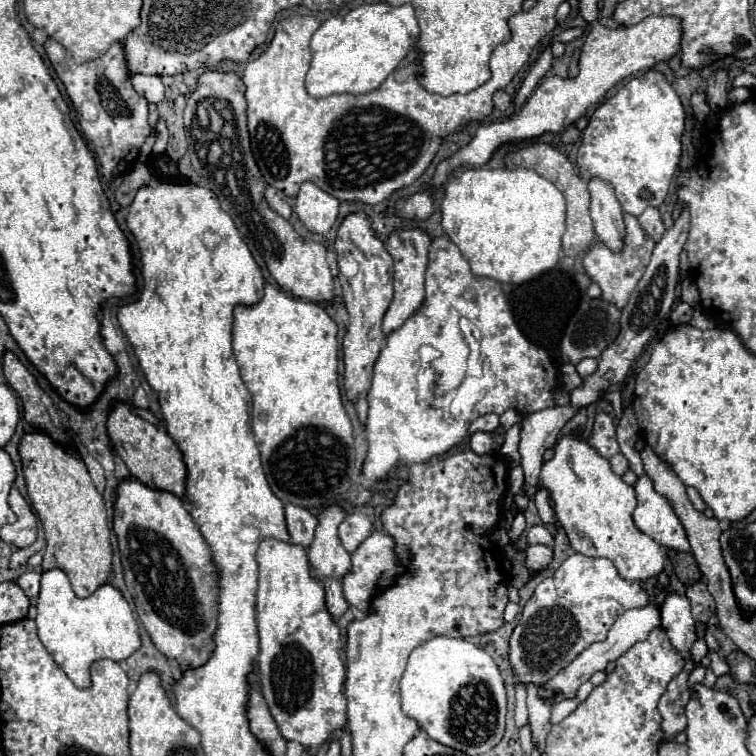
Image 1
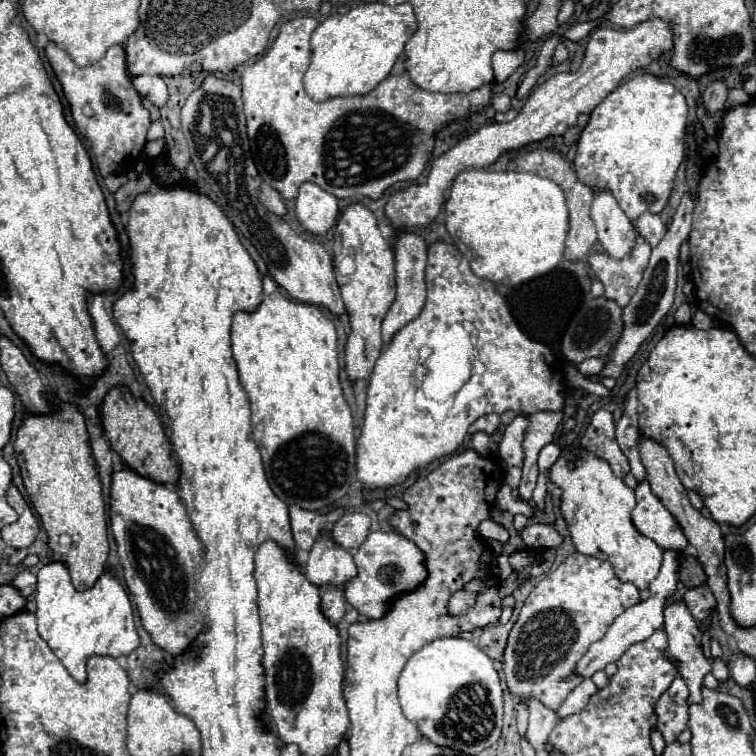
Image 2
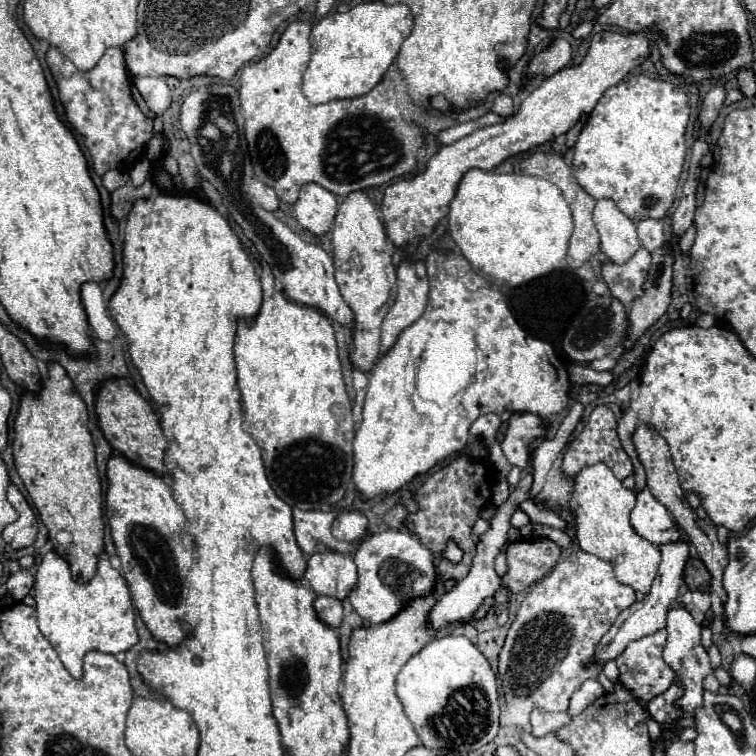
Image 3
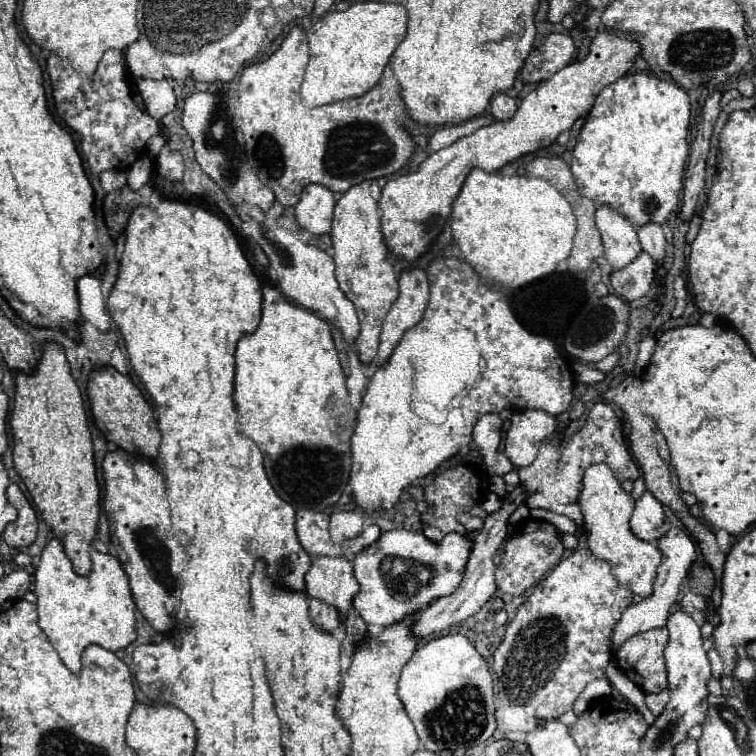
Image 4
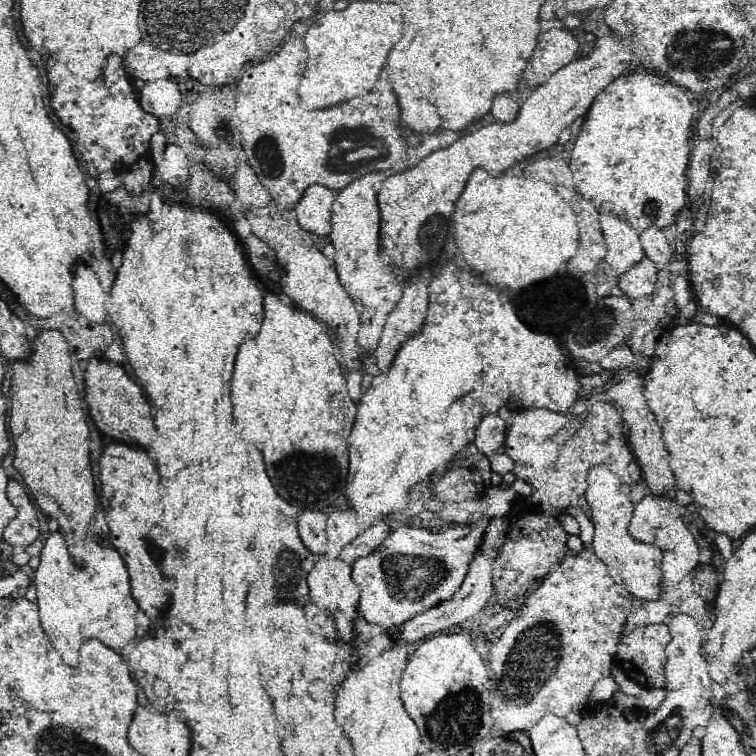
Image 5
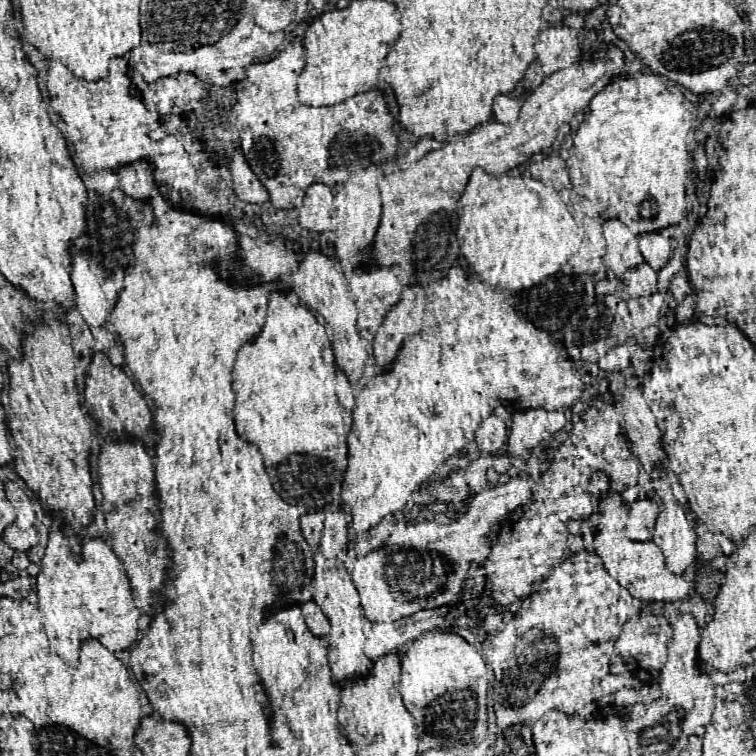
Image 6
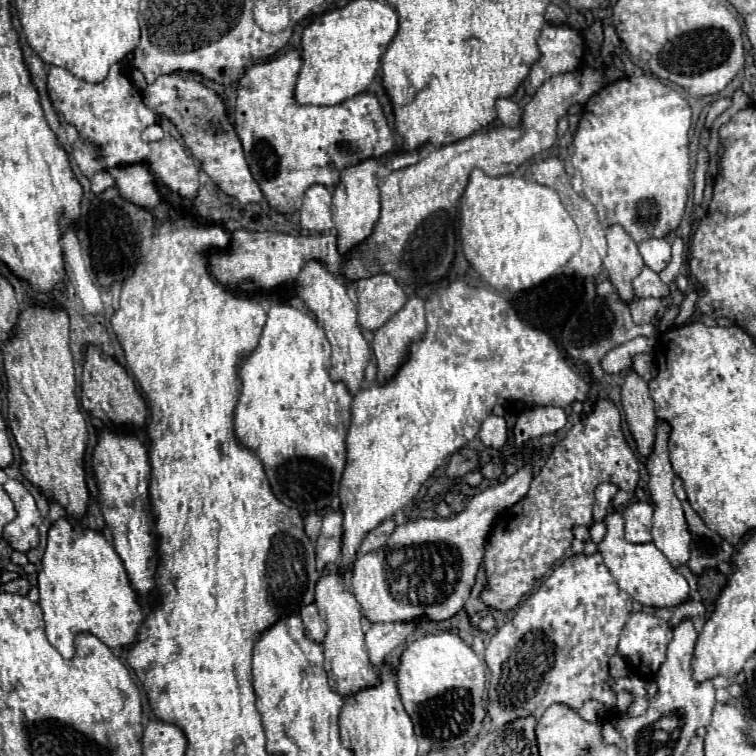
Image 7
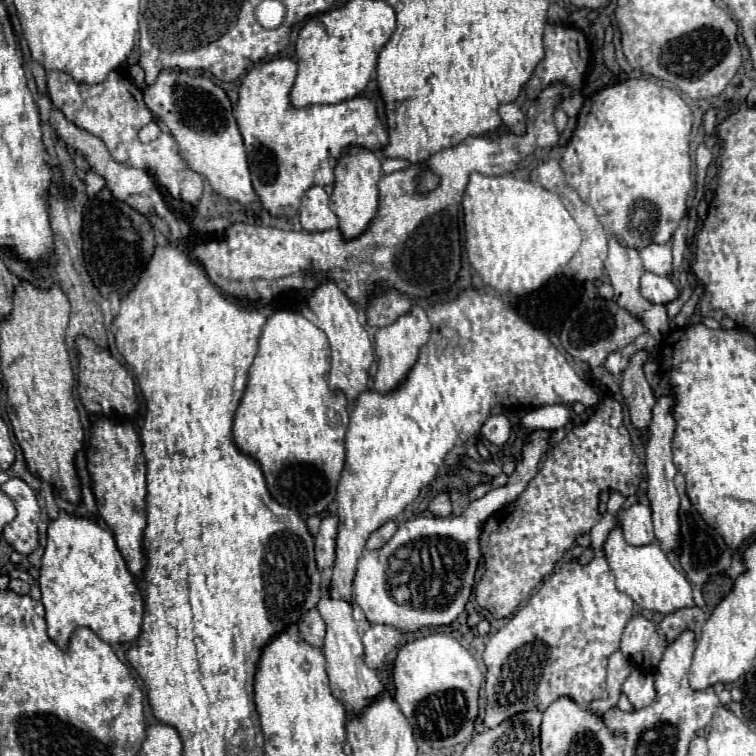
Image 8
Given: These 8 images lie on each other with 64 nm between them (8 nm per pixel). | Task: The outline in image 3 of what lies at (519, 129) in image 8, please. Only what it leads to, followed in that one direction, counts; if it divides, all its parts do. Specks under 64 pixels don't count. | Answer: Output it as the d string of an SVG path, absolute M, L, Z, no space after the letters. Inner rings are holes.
M500 92L500 94L494 98L494 102L492 102L492 112L502 114L502 116L510 116L512 110L514 110L512 98L510 98L506 92Z

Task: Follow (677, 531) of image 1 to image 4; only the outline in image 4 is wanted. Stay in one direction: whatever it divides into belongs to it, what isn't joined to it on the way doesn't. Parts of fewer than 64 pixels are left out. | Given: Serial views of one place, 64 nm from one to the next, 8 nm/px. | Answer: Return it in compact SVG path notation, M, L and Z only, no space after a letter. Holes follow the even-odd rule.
M648 490L636 500L630 526L638 538L648 542L658 542L670 530L664 506Z

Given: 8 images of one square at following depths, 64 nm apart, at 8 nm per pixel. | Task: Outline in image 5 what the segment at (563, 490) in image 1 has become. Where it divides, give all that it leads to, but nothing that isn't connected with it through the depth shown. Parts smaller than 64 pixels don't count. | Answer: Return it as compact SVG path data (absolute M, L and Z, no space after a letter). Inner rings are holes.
M592 466L588 470L588 488L584 494L586 508L590 522L594 524L594 538L592 538L592 550L594 554L608 566L608 574L624 586L628 592L632 592L640 600L650 600L656 598L660 592L658 580L660 580L660 560L662 560L662 550L654 544L640 542L630 536L628 524L634 512L634 502L620 492L618 488L618 478L606 468Z

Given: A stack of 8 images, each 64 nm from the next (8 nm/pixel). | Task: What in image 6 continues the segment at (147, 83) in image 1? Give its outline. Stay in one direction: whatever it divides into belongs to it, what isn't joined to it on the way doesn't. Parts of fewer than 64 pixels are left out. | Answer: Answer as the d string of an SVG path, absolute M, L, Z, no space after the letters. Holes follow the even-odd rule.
M160 78L146 86L142 92L142 102L146 110L154 110L158 116L182 114L188 102L184 82L178 78Z

